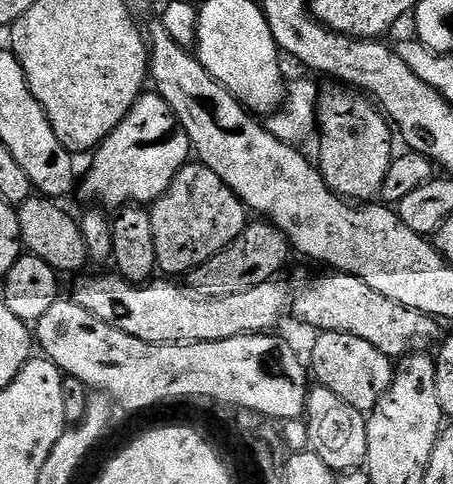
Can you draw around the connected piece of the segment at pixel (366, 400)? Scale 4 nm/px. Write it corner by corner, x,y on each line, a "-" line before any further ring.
318,332
314,337
317,338
313,341
313,350
309,353
310,362
308,361
308,364
311,366
312,376
313,373
317,376
316,384
327,387
327,391
335,391
335,395
339,395
339,399
343,399
343,403
351,403
351,407
355,407
355,411
366,415
372,413
374,407
379,403
379,399
383,399
383,395
391,387
394,362
387,355
383,355
383,351
371,347
371,343
367,343
367,339
359,339
355,335

